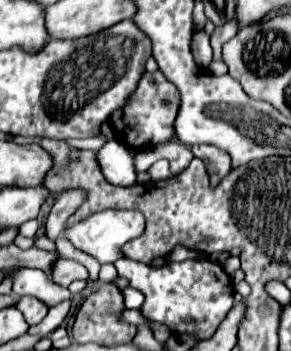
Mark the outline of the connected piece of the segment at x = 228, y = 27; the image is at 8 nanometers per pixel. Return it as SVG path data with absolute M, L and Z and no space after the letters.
M236 18L226 22L224 26L216 28L214 34L212 34L212 50L214 50L214 60L222 60L222 46L224 42L228 42L234 34L238 32L238 24L236 24Z

